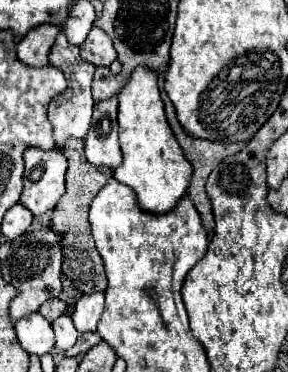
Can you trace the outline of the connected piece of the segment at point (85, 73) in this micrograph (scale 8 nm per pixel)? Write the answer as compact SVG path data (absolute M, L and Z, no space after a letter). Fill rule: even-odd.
M60 33L50 55L48 55L48 63L58 67L64 75L66 75L66 89L56 95L50 103L48 109L48 119L54 127L54 139L56 139L56 147L64 147L64 141L68 137L78 137L84 139L88 129L90 129L90 121L92 121L92 107L94 107L94 99L92 99L92 75L94 75L94 65L84 61L78 53L78 47L68 45L66 37Z

